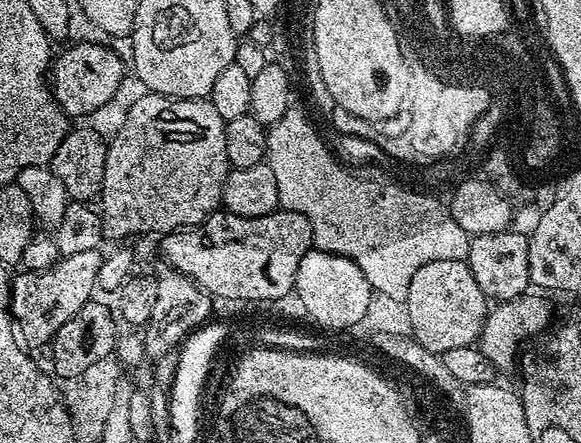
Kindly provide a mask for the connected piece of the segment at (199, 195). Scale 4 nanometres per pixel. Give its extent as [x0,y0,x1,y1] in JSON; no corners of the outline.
[99,91,230,242]

